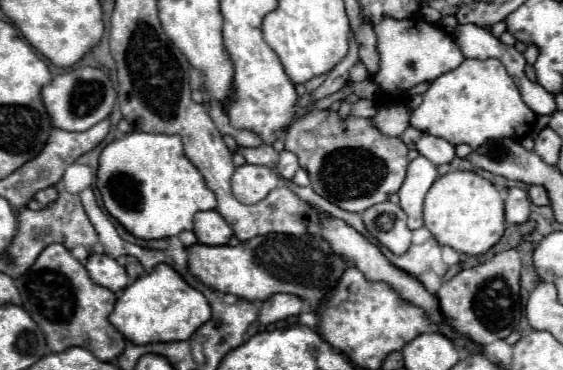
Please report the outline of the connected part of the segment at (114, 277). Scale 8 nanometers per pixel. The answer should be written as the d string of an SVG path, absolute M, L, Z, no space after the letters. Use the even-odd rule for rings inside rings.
M90 254L86 270L96 284L100 284L112 292L122 292L130 284L126 270L114 258L110 258L106 254Z

